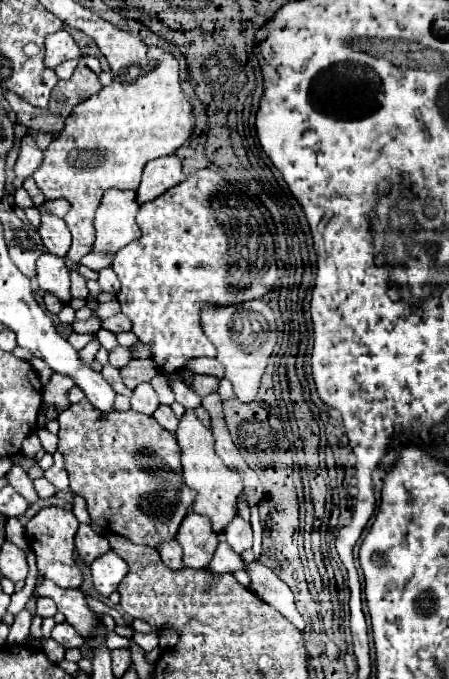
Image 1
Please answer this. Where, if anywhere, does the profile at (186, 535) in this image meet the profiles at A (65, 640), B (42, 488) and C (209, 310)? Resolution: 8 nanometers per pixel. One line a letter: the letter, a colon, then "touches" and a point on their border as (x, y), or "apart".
A: apart
B: apart
C: apart

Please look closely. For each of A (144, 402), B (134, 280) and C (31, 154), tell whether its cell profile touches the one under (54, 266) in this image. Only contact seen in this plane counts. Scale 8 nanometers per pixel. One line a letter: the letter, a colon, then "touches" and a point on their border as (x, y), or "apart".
A: apart
B: apart
C: apart

